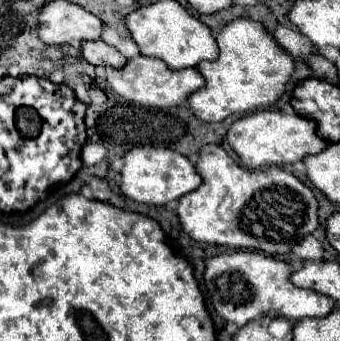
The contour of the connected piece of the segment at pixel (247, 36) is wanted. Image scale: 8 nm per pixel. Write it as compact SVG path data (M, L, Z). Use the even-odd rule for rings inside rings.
M236 19L216 35L216 41L220 47L220 57L216 61L202 61L198 65L198 71L204 75L206 85L196 93L192 93L188 99L188 105L198 119L222 121L234 113L250 113L250 111L274 105L282 97L282 93L286 91L286 83L294 73L294 57L276 43L276 39L266 31L262 23L252 19Z

